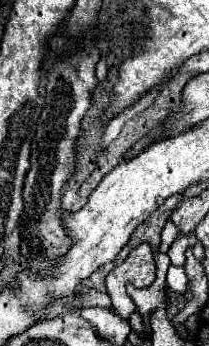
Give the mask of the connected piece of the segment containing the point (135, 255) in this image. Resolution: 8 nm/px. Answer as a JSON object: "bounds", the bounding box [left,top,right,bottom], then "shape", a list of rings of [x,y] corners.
{"bounds":[107,244,155,318],"shape":[[[141,244],[135,248],[123,264],[119,264],[113,272],[107,274],[107,294],[113,300],[113,310],[121,318],[129,318],[135,312],[135,304],[127,294],[127,284],[135,288],[147,288],[155,280],[155,260],[149,244]]]}

